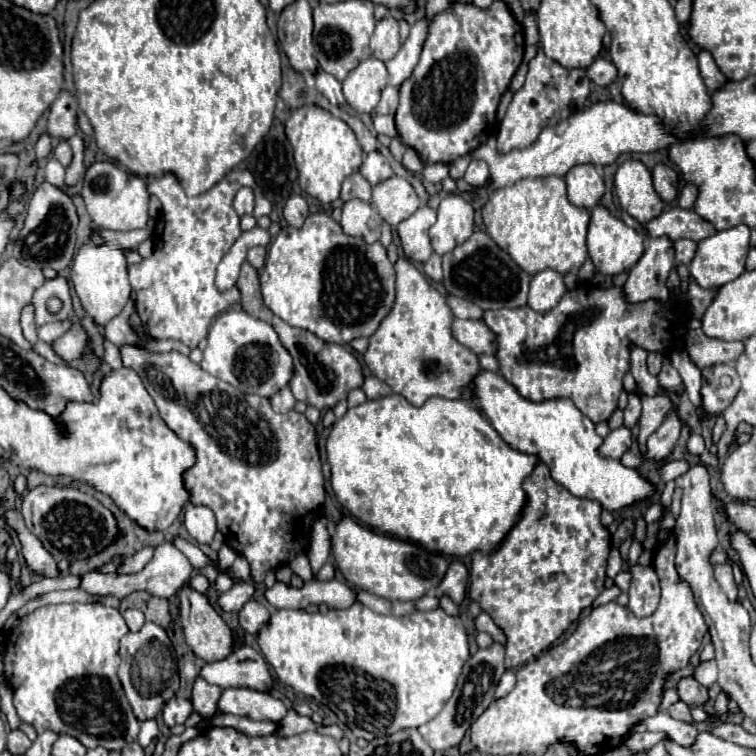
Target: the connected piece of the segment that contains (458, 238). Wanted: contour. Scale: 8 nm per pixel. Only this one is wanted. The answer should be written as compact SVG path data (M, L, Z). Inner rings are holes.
M449 194L437 208L437 222L429 230L433 250L443 256L473 234L473 206L457 194Z

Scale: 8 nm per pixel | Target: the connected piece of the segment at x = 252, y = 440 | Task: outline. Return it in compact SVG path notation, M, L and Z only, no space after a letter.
M125 344L121 346L121 358L125 368L133 368L151 398L155 400L165 424L181 438L195 446L197 462L183 474L185 486L191 492L189 502L195 506L207 506L215 512L217 528L223 532L227 546L245 556L251 564L251 576L255 582L263 582L263 574L281 564L289 564L295 554L307 552L313 516L325 502L321 458L317 450L317 434L313 424L299 412L277 414L267 398L257 394L245 394L223 380L201 370L189 356L179 352L155 354L145 348Z

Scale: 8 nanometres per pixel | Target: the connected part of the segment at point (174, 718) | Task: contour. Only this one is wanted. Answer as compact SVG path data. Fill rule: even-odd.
M173 698L163 708L163 722L169 728L175 726L175 724L183 724L191 712L193 712L193 706L191 706L189 700L185 700L185 698Z

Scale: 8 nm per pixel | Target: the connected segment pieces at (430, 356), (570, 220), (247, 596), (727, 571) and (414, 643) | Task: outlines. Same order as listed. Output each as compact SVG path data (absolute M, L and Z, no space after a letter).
M407 258L395 262L395 272L395 304L377 332L369 336L369 348L363 354L365 364L379 380L387 382L395 394L401 394L413 406L421 406L431 396L469 400L471 380L481 372L481 366L477 354L451 336L453 312L445 296L439 294Z
M525 178L511 186L491 190L481 214L487 234L495 244L531 276L547 268L553 268L559 274L577 272L587 258L585 236L591 214L569 202L563 178Z
M237 580L235 586L221 594L219 598L219 606L225 610L225 612L239 612L249 600L255 598L255 586L253 584L247 584L243 580Z
M715 564L715 580L719 582L719 586L723 588L723 592L727 594L729 600L737 600L737 584L733 580L733 572L729 564Z
M359 602L347 610L329 610L327 614L281 608L271 614L269 624L259 632L257 642L277 678L317 702L321 702L321 684L317 684L317 676L321 676L321 668L329 668L329 664L345 664L345 668L357 668L357 672L365 672L365 676L377 676L377 680L393 684L397 708L393 708L393 720L389 720L389 728L385 728L389 736L403 728L419 728L433 720L453 694L461 668L469 658L468 635L461 618L445 614L443 608L435 608L431 612L415 610L407 616L383 616Z

